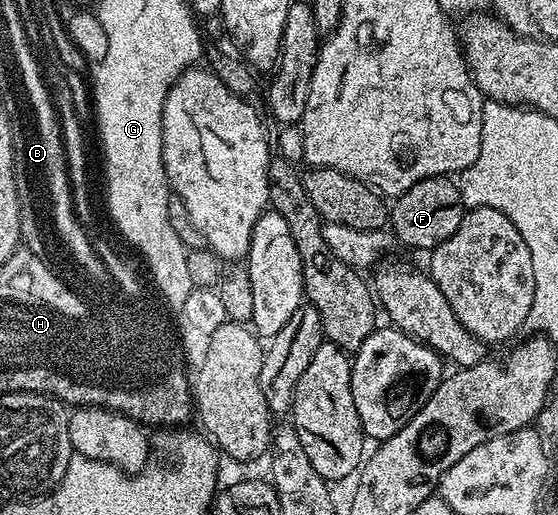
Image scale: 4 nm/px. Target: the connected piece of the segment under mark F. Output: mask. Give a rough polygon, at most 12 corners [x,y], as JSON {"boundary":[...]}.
{"boundary":[[449,176],[396,198],[388,225],[401,244],[432,251],[466,211]]}

